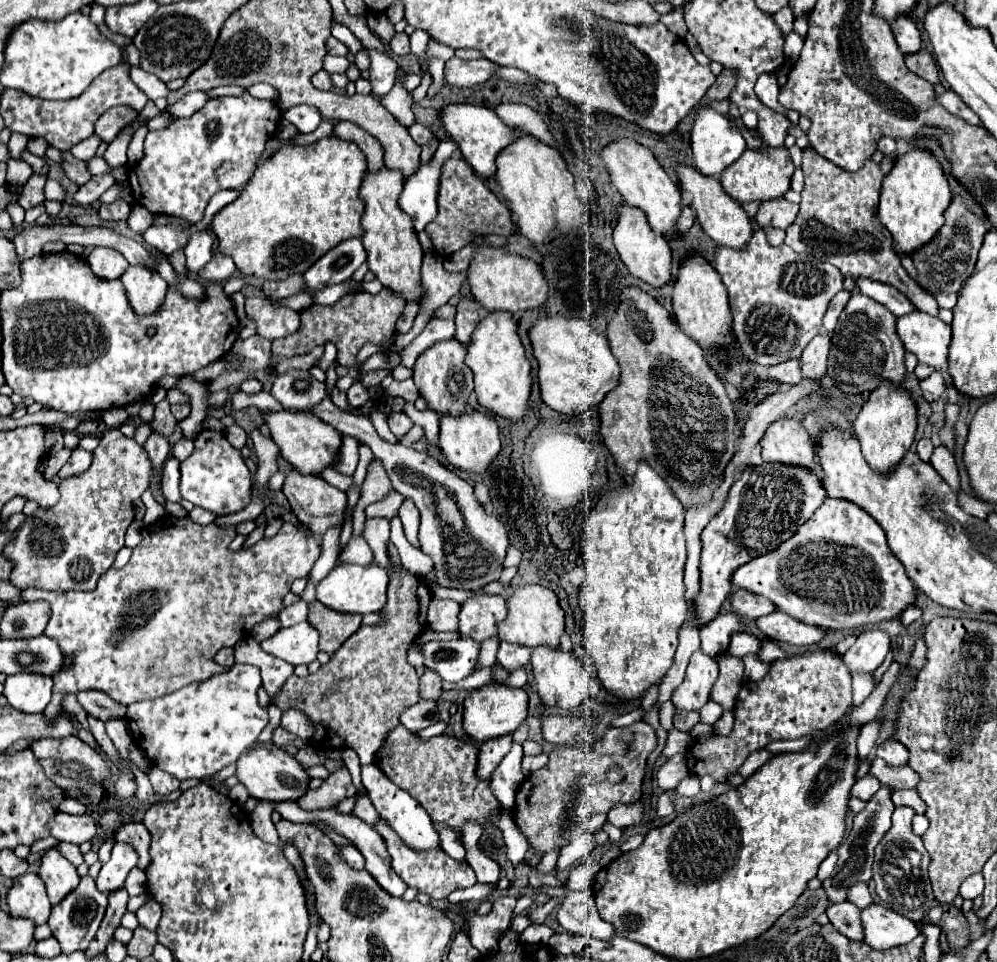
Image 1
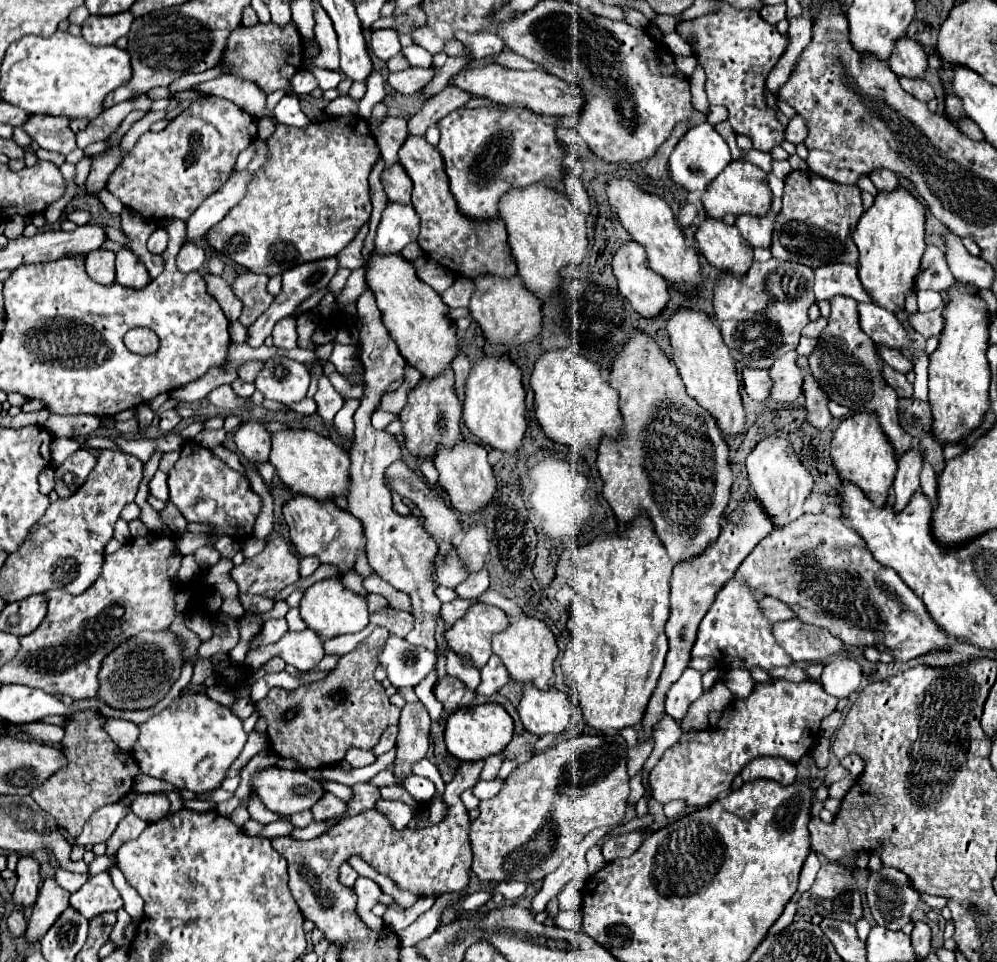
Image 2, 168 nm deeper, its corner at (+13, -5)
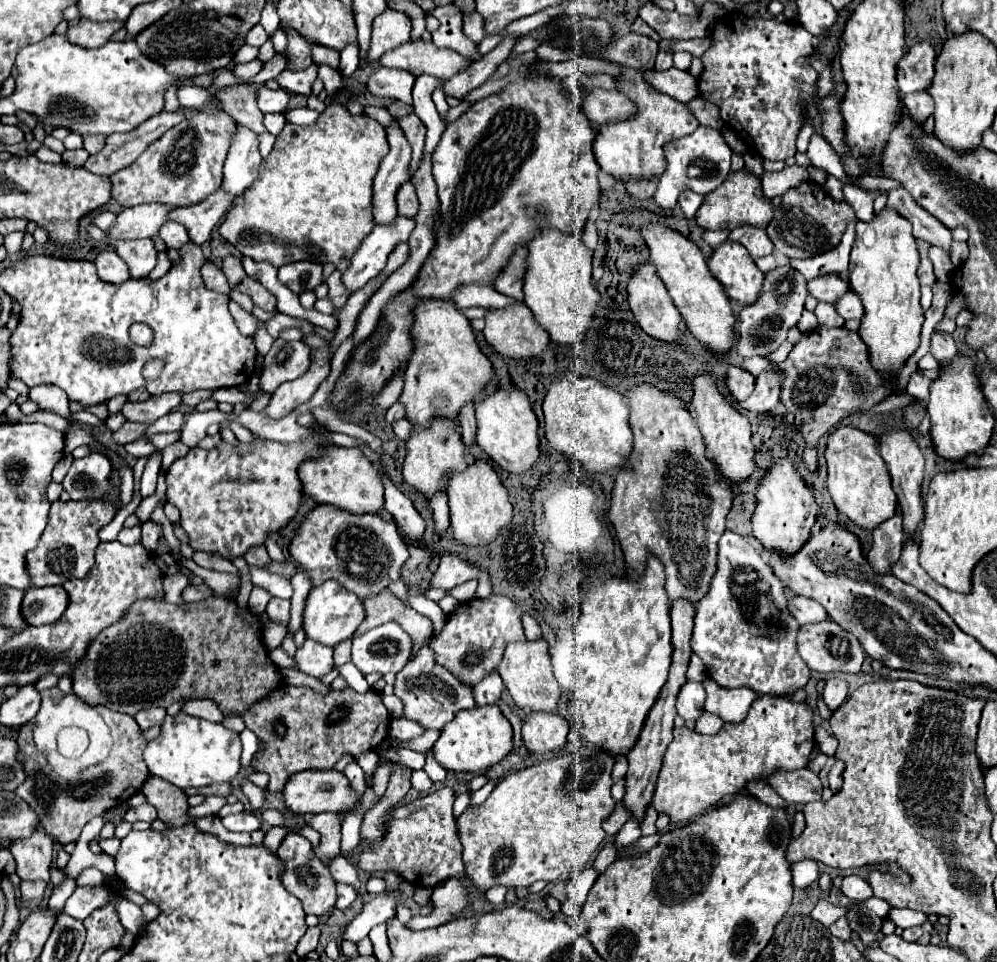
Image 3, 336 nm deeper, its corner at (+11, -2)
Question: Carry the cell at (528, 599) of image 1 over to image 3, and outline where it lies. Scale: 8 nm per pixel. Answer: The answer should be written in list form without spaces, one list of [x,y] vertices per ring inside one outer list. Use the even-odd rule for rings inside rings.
[[[545,638],[537,640],[523,640],[507,644],[503,652],[503,660],[499,664],[499,676],[503,678],[505,688],[513,696],[513,702],[521,708],[529,710],[557,710],[557,702],[561,696],[559,684],[551,670],[551,656],[549,656],[549,642]]]

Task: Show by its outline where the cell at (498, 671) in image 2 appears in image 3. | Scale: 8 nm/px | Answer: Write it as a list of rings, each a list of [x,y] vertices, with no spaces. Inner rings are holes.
[[[491,672],[487,678],[483,678],[479,684],[473,686],[473,692],[475,692],[475,702],[479,706],[485,706],[485,704],[495,704],[501,694],[503,694],[505,686],[499,678],[499,672]]]

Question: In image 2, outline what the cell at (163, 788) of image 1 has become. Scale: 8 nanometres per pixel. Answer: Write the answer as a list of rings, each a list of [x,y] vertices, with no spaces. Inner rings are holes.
[[[145,793],[131,805],[131,809],[139,819],[147,823],[155,823],[167,815],[169,799],[163,793]]]

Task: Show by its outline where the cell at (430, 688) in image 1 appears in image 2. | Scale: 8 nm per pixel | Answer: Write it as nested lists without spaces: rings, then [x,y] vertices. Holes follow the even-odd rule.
[[[423,703],[405,705],[399,719],[399,735],[397,735],[397,753],[393,761],[395,785],[403,785],[403,779],[411,775],[413,763],[423,759],[429,749],[429,729],[431,717]]]

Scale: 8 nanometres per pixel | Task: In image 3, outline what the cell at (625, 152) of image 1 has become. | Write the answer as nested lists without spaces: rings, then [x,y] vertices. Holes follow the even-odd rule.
[[[643,224],[639,228],[639,234],[649,248],[649,262],[657,268],[659,278],[667,286],[667,292],[673,298],[691,334],[709,350],[725,356],[733,342],[735,316],[719,280],[709,272],[705,256],[697,248],[697,244],[667,224]]]

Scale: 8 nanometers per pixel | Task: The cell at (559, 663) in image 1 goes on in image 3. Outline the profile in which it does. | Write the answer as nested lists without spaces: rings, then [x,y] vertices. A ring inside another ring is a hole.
[[[527,714],[523,720],[523,742],[531,752],[559,750],[567,742],[569,722],[559,714]]]

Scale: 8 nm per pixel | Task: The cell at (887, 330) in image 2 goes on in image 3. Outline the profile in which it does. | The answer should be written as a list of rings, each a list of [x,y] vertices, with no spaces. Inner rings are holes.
[[[849,290],[849,292],[837,302],[837,312],[839,312],[839,316],[843,316],[845,320],[851,320],[851,318],[861,320],[861,318],[863,318],[863,302],[861,302],[861,298],[859,298],[853,290]]]

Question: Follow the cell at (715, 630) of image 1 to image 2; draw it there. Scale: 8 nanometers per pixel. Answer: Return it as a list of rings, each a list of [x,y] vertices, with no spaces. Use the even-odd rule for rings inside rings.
[[[731,577],[721,587],[713,605],[699,623],[697,641],[693,645],[691,655],[713,657],[717,659],[717,663],[721,663],[725,672],[735,667],[747,671],[761,667],[765,671],[771,671],[773,667],[789,667],[793,663],[793,659],[785,653],[785,649],[775,641],[773,623],[761,613],[759,597],[745,585],[745,581],[739,581],[735,577]]]

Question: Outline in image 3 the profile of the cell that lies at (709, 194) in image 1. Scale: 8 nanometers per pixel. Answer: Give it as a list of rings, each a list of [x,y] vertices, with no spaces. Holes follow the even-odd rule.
[[[725,240],[719,244],[707,264],[711,274],[727,288],[733,300],[741,304],[755,302],[763,284],[763,272],[739,242]]]

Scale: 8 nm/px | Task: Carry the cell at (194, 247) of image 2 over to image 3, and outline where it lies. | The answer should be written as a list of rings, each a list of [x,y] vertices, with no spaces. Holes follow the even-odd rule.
[[[217,190],[215,194],[207,196],[197,206],[171,210],[169,220],[183,224],[189,234],[189,240],[193,244],[201,246],[209,240],[211,230],[219,224],[219,220],[225,216],[225,212],[229,210],[231,204],[233,204],[233,198],[227,196],[223,190]]]

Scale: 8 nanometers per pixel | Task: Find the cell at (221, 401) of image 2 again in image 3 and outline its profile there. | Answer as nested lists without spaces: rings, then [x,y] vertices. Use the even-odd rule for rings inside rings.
[[[197,390],[197,392],[189,392],[189,394],[183,394],[183,402],[187,406],[197,406],[199,402],[203,400],[211,400],[213,392],[211,390]]]

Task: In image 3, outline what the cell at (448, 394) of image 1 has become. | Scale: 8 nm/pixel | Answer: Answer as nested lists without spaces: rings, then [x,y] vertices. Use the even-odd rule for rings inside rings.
[[[433,418],[431,426],[421,428],[413,424],[411,436],[405,442],[407,456],[403,464],[403,478],[407,484],[415,486],[427,498],[431,498],[437,490],[445,490],[449,482],[449,474],[463,470],[467,466],[467,446],[461,440],[459,426],[455,422],[447,422],[445,418]]]

